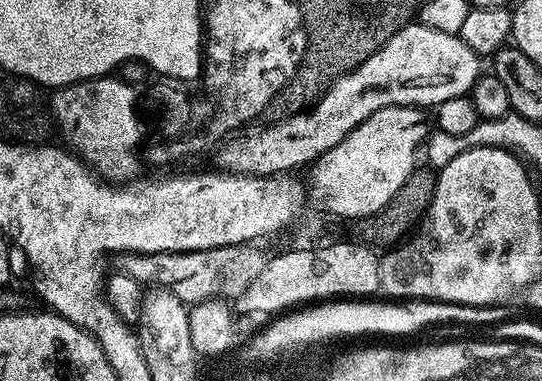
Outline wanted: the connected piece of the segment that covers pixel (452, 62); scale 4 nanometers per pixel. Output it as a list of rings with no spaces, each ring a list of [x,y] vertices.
[[[427,25],[423,29],[406,29],[406,32],[399,34],[394,41],[391,41],[383,53],[372,57],[371,61],[363,59],[356,67],[355,76],[339,81],[326,101],[311,112],[311,117],[299,117],[298,120],[292,120],[288,125],[282,125],[280,128],[267,132],[266,136],[251,138],[248,147],[243,149],[242,165],[262,169],[265,175],[272,175],[272,173],[279,175],[282,174],[285,166],[291,165],[291,162],[314,157],[318,150],[326,149],[328,145],[335,145],[339,137],[345,139],[363,120],[373,115],[379,108],[389,105],[437,107],[443,101],[454,97],[468,96],[481,76],[479,62],[481,62],[479,53],[464,42],[459,35],[433,30]]]

